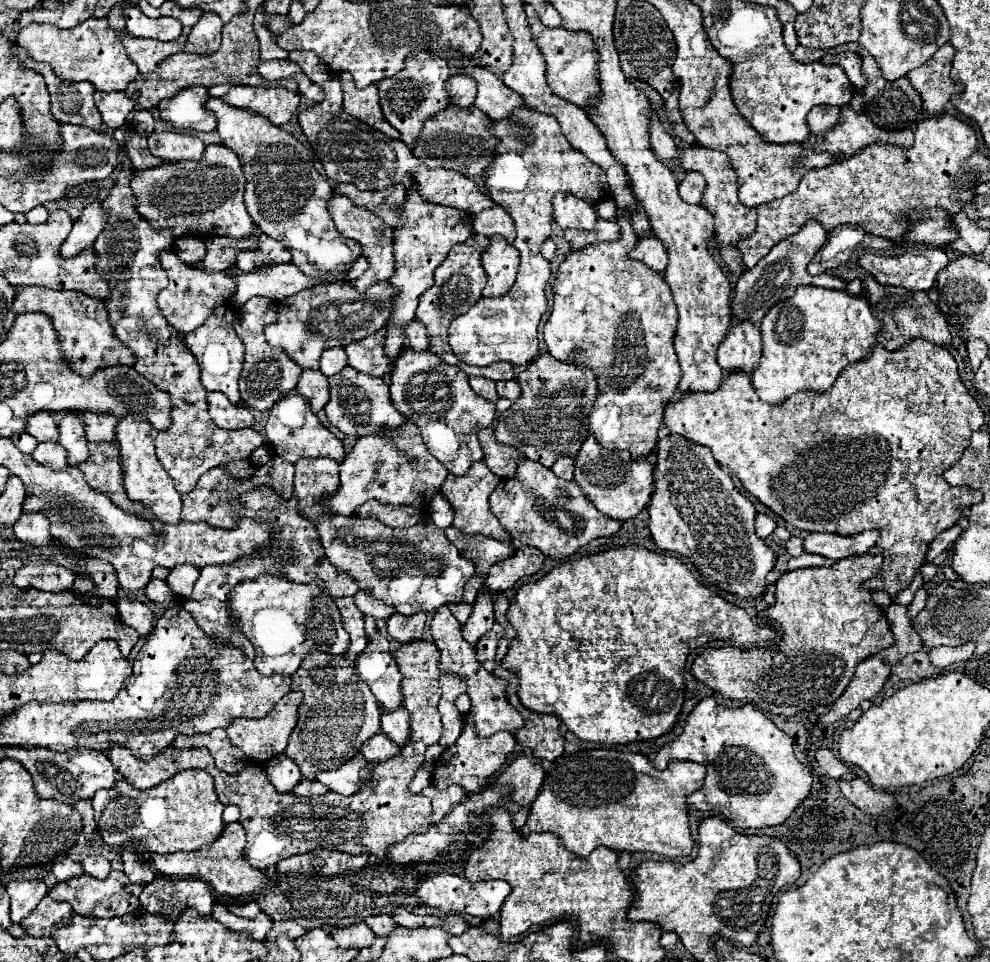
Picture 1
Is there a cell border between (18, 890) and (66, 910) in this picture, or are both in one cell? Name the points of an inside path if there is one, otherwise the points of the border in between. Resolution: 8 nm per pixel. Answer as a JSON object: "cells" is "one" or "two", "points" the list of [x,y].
{"cells":"two","points":[[21,924],[22,919],[26,919],[32,911],[35,911],[40,901],[47,896]]}

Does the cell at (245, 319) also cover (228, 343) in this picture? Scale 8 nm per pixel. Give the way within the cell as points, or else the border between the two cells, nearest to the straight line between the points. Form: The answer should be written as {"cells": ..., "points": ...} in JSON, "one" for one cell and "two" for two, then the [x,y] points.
{"cells":"two","points":[[236,311],[233,324],[234,331],[242,340],[245,349],[244,366],[239,378],[242,403]]}

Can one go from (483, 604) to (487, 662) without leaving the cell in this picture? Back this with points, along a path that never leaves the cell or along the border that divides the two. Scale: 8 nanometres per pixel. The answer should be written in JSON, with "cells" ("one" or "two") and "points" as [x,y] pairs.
{"cells":"two","points":[[475,648],[476,643],[488,631],[490,631],[490,629],[492,629],[495,622]]}

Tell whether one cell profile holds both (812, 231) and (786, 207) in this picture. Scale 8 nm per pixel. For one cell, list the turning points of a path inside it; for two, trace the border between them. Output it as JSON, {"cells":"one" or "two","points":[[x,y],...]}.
{"cells":"two","points":[[762,259],[782,239],[795,235],[804,226],[804,223],[808,222],[808,219],[818,219],[822,223],[823,228],[828,232]]}

